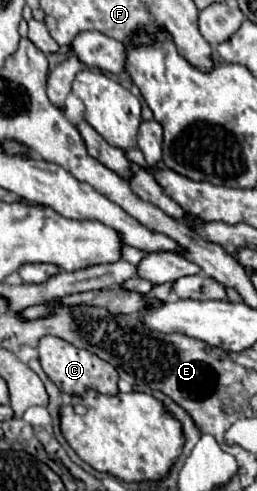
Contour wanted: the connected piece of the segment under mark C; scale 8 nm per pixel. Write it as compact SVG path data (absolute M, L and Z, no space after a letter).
M44 336L38 344L38 354L40 354L40 364L42 364L44 372L62 392L76 394L76 396L84 396L86 390L96 390L106 396L112 396L118 392L116 368L88 350L80 350L80 348L68 344L66 340L60 340L56 336Z

